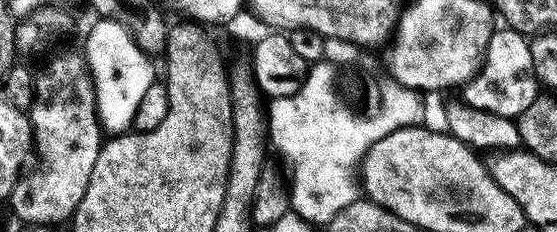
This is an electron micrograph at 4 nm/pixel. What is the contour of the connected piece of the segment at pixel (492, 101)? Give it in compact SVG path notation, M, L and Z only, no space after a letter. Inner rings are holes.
M511 28L503 29L493 29L484 61L475 78L464 83L462 93L471 109L516 120L530 108L530 104L534 104L538 97L538 83L536 73L532 71L529 39Z

